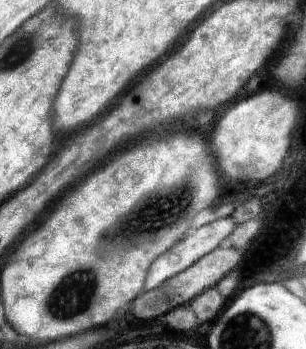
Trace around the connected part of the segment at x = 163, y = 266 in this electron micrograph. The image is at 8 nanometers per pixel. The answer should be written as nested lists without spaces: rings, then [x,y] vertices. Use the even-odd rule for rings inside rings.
[[[229,216],[199,228],[199,234],[189,234],[183,238],[179,244],[175,244],[175,248],[171,248],[171,252],[165,252],[159,256],[159,260],[155,260],[151,276],[147,276],[146,289],[149,291],[158,288],[177,272],[183,272],[202,256],[225,244],[236,226],[236,221]]]

